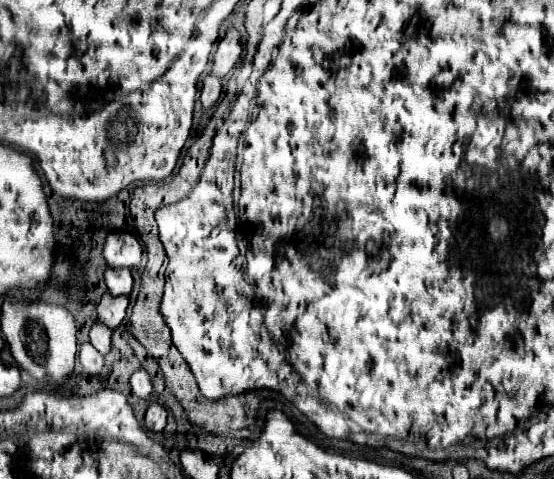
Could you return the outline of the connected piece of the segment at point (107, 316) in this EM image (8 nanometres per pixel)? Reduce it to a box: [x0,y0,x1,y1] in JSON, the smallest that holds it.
[98,294,128,330]

